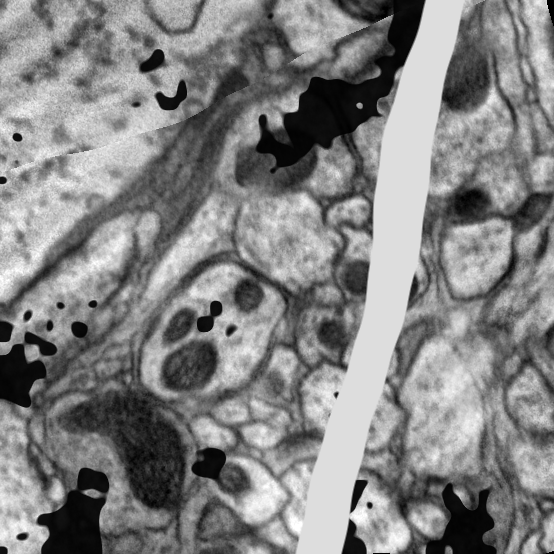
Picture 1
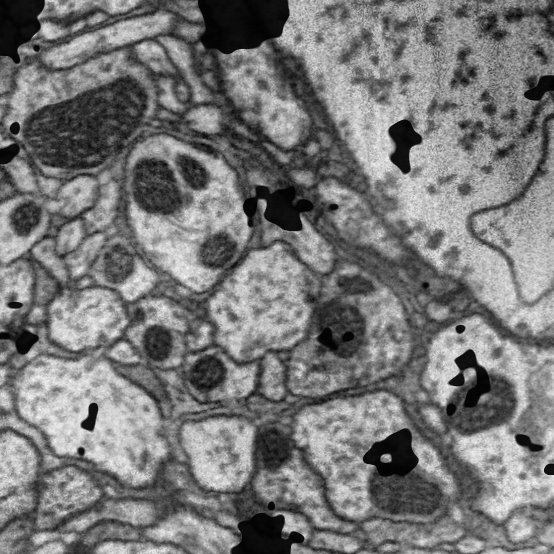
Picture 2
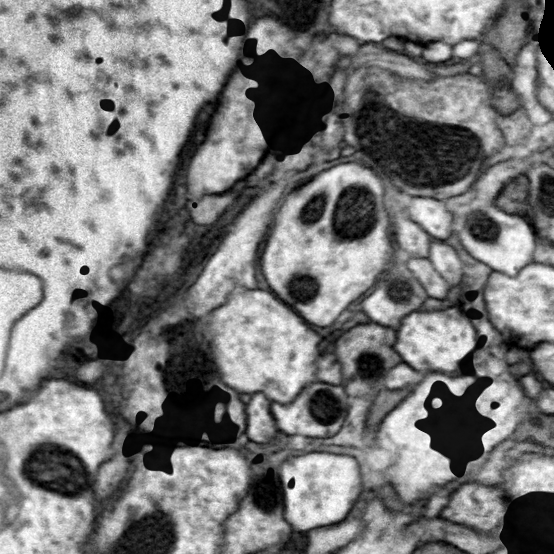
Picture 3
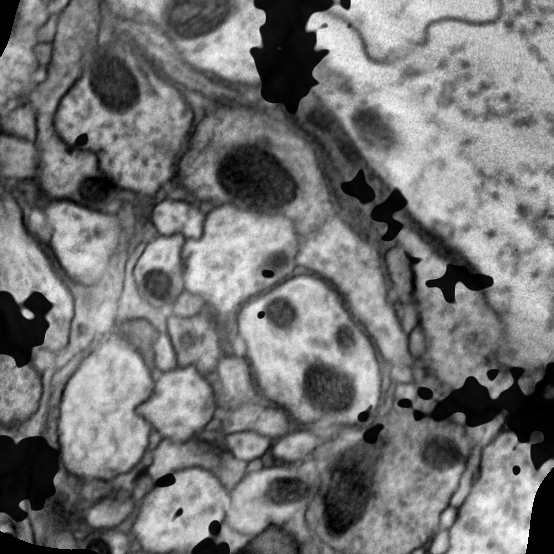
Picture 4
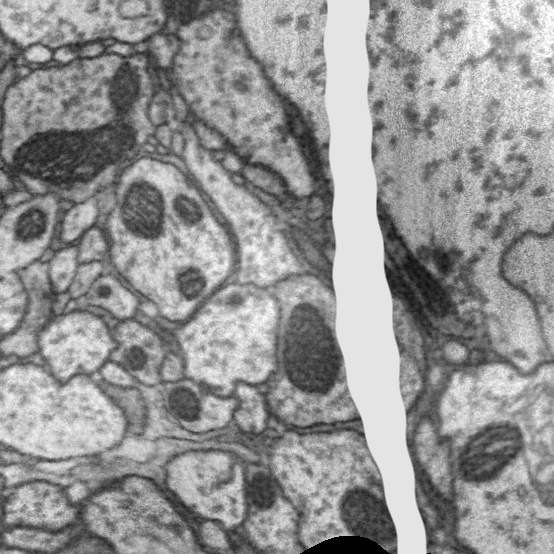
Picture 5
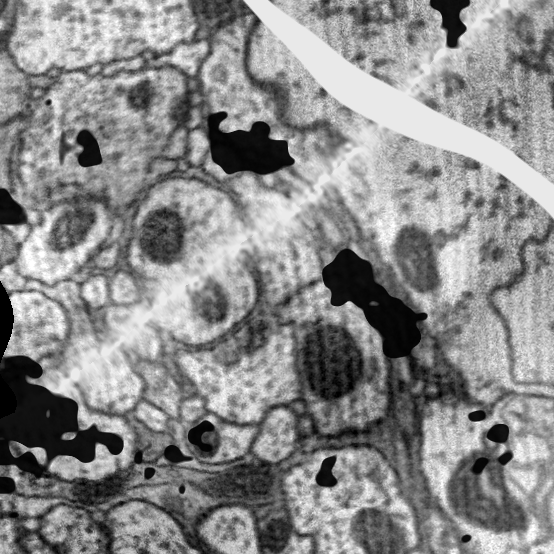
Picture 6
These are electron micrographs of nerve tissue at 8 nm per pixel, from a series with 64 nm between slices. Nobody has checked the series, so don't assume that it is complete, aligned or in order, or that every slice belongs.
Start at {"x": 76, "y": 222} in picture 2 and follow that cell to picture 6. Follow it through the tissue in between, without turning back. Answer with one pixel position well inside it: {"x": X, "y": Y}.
{"x": 94, "y": 293}

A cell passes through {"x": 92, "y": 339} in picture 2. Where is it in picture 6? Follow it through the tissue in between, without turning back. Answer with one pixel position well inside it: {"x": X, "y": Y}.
{"x": 107, "y": 380}

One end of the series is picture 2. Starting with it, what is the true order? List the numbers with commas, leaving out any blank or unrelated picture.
2, 3, 1, 5, 4, 6

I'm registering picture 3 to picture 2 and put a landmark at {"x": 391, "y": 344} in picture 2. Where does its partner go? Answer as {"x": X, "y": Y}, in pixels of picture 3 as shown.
{"x": 136, "y": 398}

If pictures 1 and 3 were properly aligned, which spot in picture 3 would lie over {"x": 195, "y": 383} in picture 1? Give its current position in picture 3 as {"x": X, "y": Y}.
{"x": 373, "y": 213}

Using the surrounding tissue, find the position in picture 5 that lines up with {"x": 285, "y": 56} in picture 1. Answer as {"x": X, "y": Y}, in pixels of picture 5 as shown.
{"x": 456, "y": 361}

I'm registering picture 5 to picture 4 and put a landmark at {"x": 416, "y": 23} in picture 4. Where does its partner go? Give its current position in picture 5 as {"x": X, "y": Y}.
{"x": 548, "y": 245}

